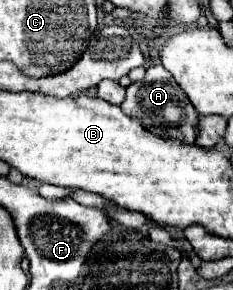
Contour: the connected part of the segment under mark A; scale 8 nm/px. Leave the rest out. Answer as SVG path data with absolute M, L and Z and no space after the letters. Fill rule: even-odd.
M153 65L147 69L147 75L139 83L131 83L127 87L127 97L121 103L125 115L139 119L141 125L157 137L177 139L179 143L195 143L197 139L197 111L189 103L189 97L175 83L171 73L163 65ZM177 121L177 123L173 123Z

